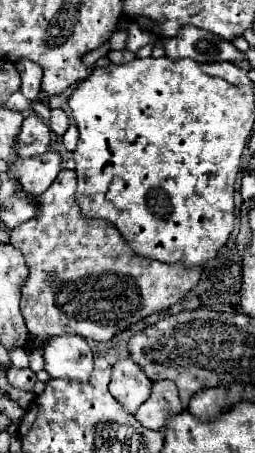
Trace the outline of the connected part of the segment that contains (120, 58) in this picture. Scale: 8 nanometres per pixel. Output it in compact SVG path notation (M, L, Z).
M111 50L111 52L109 52L109 60L111 60L113 64L125 64L125 62L135 60L135 54L129 52L129 50Z

